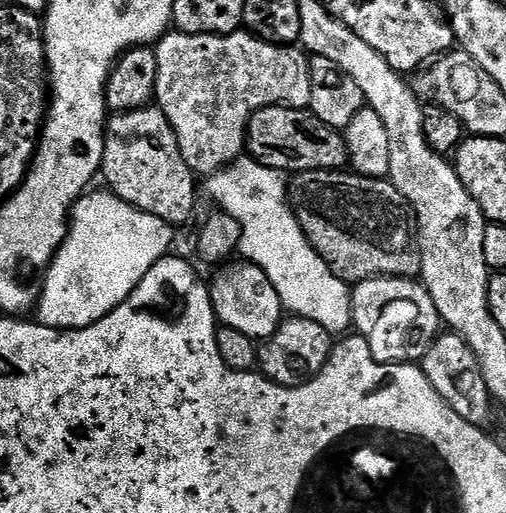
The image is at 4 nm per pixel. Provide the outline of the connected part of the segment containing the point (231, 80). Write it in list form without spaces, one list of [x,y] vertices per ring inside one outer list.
[[[247,30],[239,32],[231,32],[228,36],[191,36],[185,32],[169,31],[155,45],[156,65],[158,66],[158,74],[156,75],[156,94],[155,103],[166,114],[166,118],[170,122],[170,126],[174,130],[174,134],[178,138],[178,146],[182,150],[182,158],[186,162],[186,166],[190,166],[193,174],[215,174],[219,170],[227,167],[234,160],[241,159],[242,153],[246,148],[248,139],[248,123],[253,114],[263,108],[269,108],[275,104],[282,104],[289,108],[307,109],[312,103],[312,70],[310,67],[309,57],[303,56],[299,52],[299,47],[285,46],[282,44],[272,44],[268,40],[262,40],[258,36],[252,35]]]

